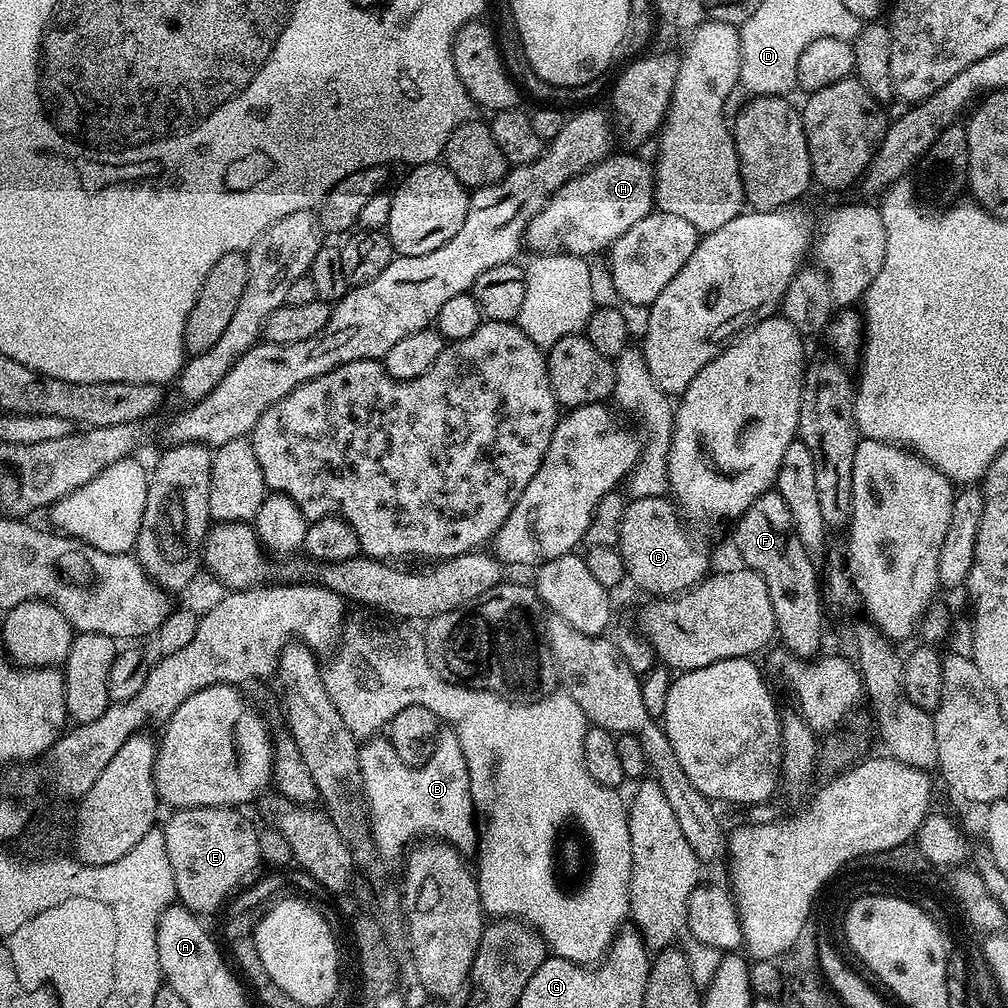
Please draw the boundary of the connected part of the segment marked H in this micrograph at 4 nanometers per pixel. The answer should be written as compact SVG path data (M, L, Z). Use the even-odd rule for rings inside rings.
M624 152L607 156L602 162L598 162L594 167L588 168L582 174L570 178L560 189L552 195L546 202L546 206L530 222L530 226L524 231L524 244L532 247L533 253L542 252L565 252L575 256L592 258L595 252L603 253L612 247L612 243L634 222L642 222L654 210L656 202L656 173L653 165L648 164L640 156L631 156Z

